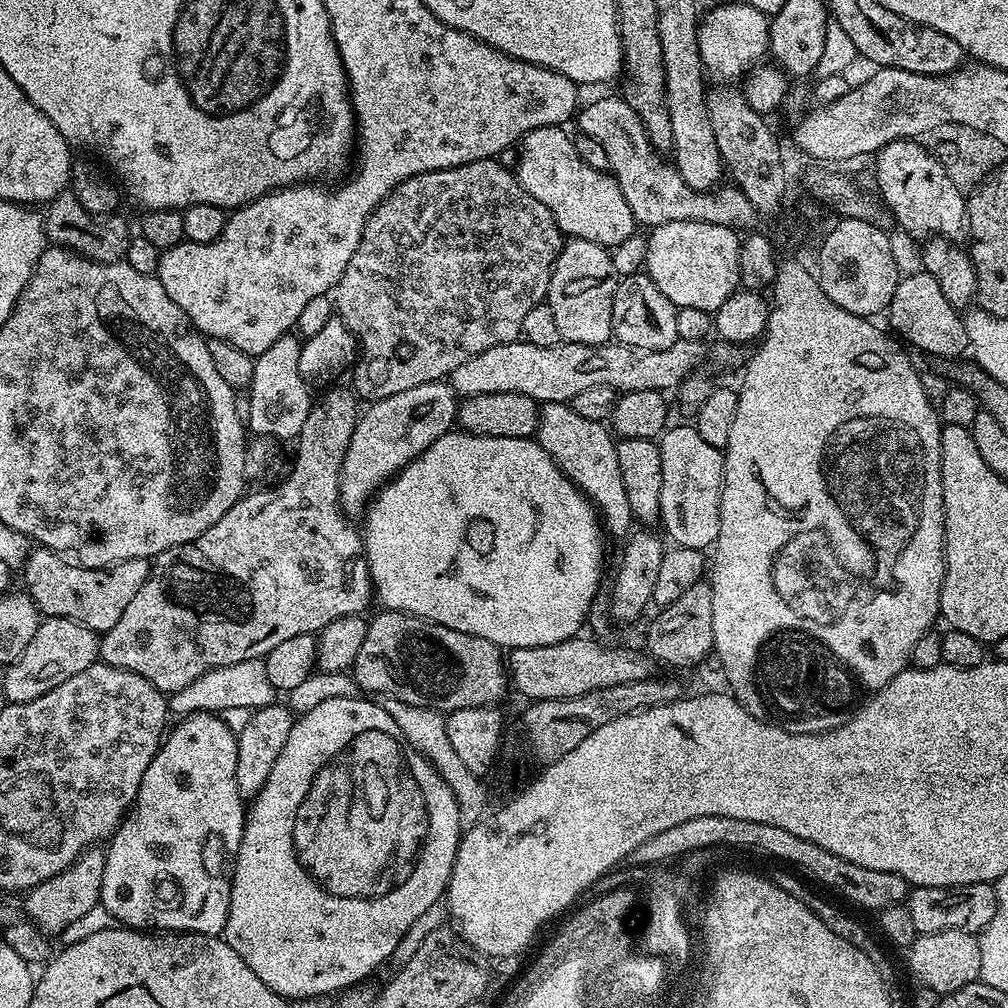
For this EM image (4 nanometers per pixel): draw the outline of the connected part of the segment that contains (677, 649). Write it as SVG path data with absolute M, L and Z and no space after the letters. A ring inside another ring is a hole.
M702 579L678 602L659 609L655 613L656 621L648 628L648 648L646 652L657 665L669 664L672 668L692 668L713 655L714 649L714 594L712 585ZM660 663L660 664L659 664Z

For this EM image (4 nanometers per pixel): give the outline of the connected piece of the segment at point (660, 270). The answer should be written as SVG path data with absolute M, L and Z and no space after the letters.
M683 220L666 222L647 233L648 249L644 268L648 277L677 308L695 306L715 313L740 288L738 254L741 237L737 229L721 224Z

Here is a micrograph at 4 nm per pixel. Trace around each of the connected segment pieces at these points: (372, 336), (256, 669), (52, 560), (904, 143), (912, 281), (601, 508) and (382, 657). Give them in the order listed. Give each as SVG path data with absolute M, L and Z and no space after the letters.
M493 158L426 174L414 174L414 178L406 178L406 182L397 186L370 214L362 230L358 250L354 250L354 258L350 258L346 270L342 270L342 278L334 289L335 315L344 321L359 343L359 357L351 369L350 384L361 401L390 398L390 394L398 394L398 390L410 390L431 380L444 380L451 377L452 372L458 370L462 362L466 362L466 358L474 358L474 354L482 354L482 350L490 350L490 346L513 344L515 340L521 339L522 321L527 312L545 303L552 270L565 237L554 222L554 214L550 214L550 210L546 210L546 206L542 206L534 194L526 191L515 175L509 169L507 172L500 162Z
M244 660L234 666L212 668L202 674L193 684L182 690L171 693L167 697L169 713L191 714L193 712L210 712L228 714L231 708L248 708L255 710L264 708L277 699L278 693L270 686L270 678L266 678L266 666L260 660Z
M36 546L24 561L23 587L45 617L70 618L94 633L103 634L122 618L122 610L130 606L130 598L142 590L149 567L147 560L130 558L126 562L111 564L109 568L83 568L81 564L64 559L59 552Z
M919 139L895 140L875 153L876 182L884 204L896 215L900 228L923 238L960 238L966 232L968 205L965 193L954 186L948 168L935 151L923 148Z
M917 270L905 275L894 290L894 298L890 302L886 319L892 323L891 331L905 345L917 348L928 356L940 356L939 358L960 358L969 351L968 335L964 329L964 316L946 302L946 294L930 274L923 270Z
M545 401L540 407L539 426L534 437L563 473L596 505L601 523L609 535L625 537L633 527L632 511L618 465L617 441L599 420L588 419L563 401Z
M380 610L376 617L368 620L366 638L362 641L362 650L358 650L358 658L351 666L350 675L361 693L375 694L380 698L392 696L398 702L430 707L445 714L468 706L495 705L496 699L510 688L505 653L494 642L450 630L450 626L435 624L409 612L387 610Z

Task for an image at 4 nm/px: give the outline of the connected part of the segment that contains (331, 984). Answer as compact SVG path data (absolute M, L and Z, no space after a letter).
M359 695L330 698L314 706L314 710L299 713L290 730L290 738L286 738L286 746L282 746L282 754L278 754L278 762L274 762L274 770L270 770L266 786L262 786L262 790L251 797L247 805L244 836L230 868L230 910L222 938L234 950L238 950L246 966L250 966L250 970L254 970L254 974L258 974L258 978L270 986L270 990L289 1001L324 998L327 992L340 994L355 989L379 964L387 965L391 961L398 942L402 942L402 934L414 926L414 921L422 918L430 906L441 903L452 877L461 835L460 807L450 786L446 786L443 778L436 773L435 766L425 756L417 754L416 747L409 742L406 734L398 730L398 722L386 714L383 703Z

